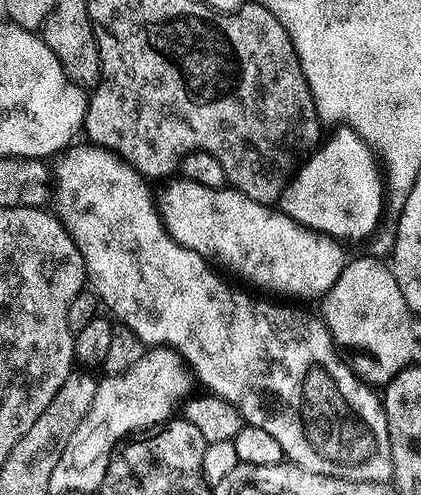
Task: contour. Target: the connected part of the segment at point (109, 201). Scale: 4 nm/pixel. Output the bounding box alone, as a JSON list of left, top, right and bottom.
[56,145,393,477]

